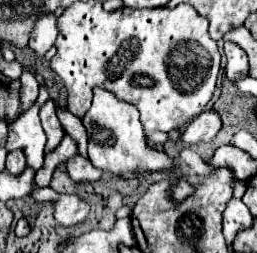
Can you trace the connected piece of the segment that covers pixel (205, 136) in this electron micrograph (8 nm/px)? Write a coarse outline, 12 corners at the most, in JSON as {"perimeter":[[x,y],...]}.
{"perimeter":[[204,111],[182,133],[186,145],[210,143],[222,121]]}

